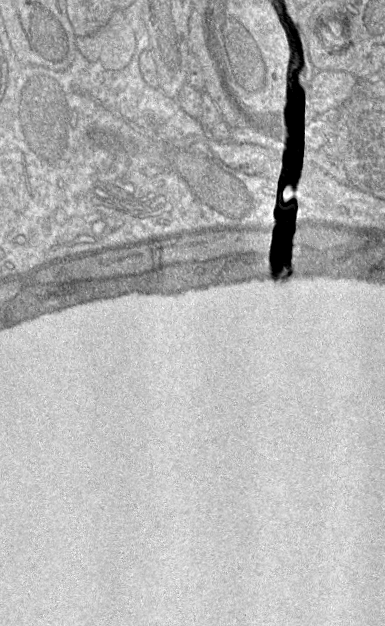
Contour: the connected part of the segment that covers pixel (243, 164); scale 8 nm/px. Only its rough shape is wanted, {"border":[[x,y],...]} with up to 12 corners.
{"border":[[207,144],[224,164],[261,174],[276,156],[256,144]]}

